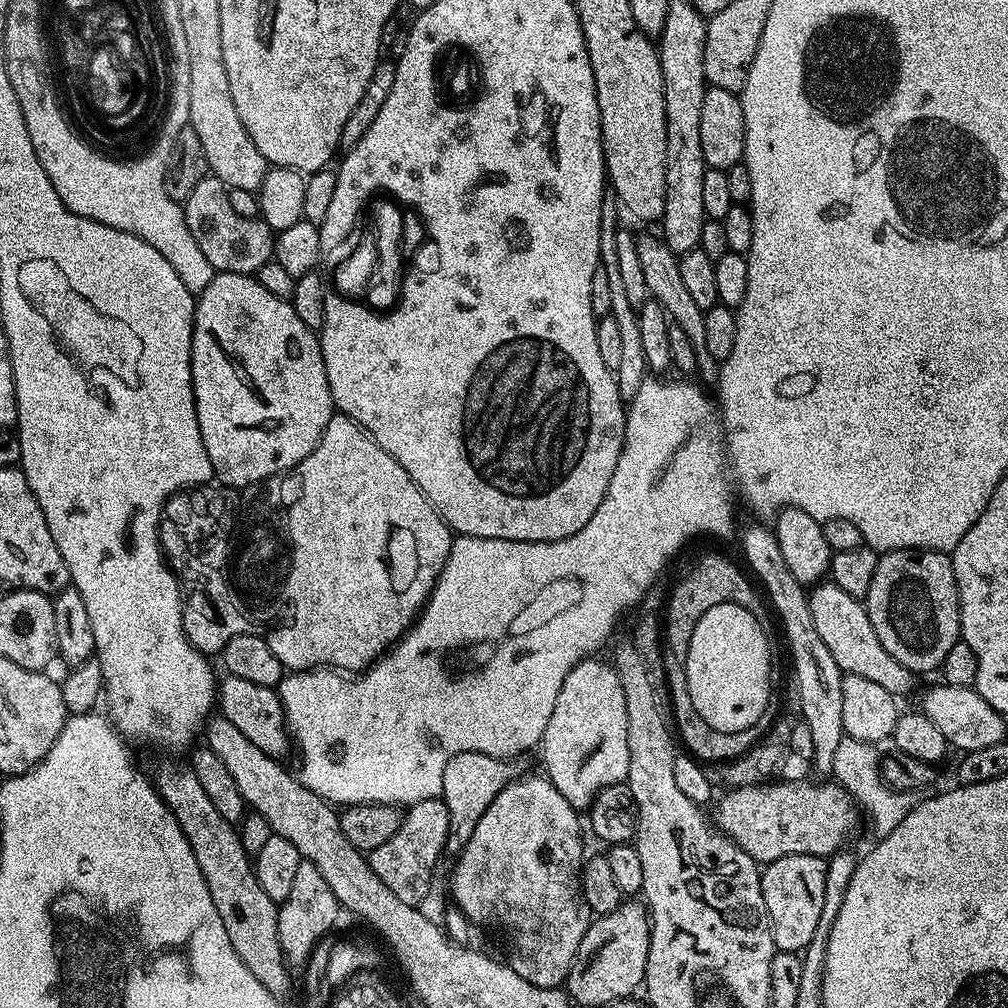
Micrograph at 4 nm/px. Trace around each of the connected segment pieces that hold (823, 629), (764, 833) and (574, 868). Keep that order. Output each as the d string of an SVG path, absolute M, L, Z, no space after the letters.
M831 582L823 583L813 592L816 593L808 596L808 605L814 618L814 630L818 630L818 638L822 638L826 650L830 650L830 658L834 658L841 673L870 678L870 682L878 682L882 690L903 698L915 686L917 677L902 666L902 662L886 654L882 642L878 642L878 634L874 634L874 626L870 626L867 607Z
M779 780L757 787L725 791L721 795L725 796L715 801L715 827L757 862L771 862L790 854L814 854L829 858L841 851L846 845L844 843L851 838L861 812L851 793L835 782L819 784L816 780Z
M522 778L506 786L478 818L474 834L459 849L452 868L452 900L472 924L480 928L497 928L509 940L506 962L526 982L543 988L561 987L568 979L582 934L594 919L581 892L581 867L586 856L580 841L580 820L575 809L558 794L547 779Z

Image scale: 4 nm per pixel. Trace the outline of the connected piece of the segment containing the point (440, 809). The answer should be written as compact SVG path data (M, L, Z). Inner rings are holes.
M433 798L423 800L411 805L405 811L402 826L390 838L388 846L388 858L390 858L390 870L386 886L398 894L398 898L404 896L416 896L423 901L427 897L428 887L432 884L432 871L436 868L436 859L440 851L445 851L448 838L448 811L443 799Z

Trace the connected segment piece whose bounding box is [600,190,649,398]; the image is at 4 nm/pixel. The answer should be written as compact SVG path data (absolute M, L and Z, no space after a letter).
M605 191L602 198L602 214L600 215L600 264L606 268L607 281L610 282L610 315L618 322L618 331L622 334L622 362L618 369L618 383L621 397L631 398L635 394L640 381L645 379L649 371L646 358L642 354L642 330L640 317L630 302L626 302L626 290L622 287L622 274L618 270L618 242L622 239L620 232L620 216L622 209L615 192Z

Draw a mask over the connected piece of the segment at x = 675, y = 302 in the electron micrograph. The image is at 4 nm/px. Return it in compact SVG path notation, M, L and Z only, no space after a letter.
M644 232L635 237L636 250L638 252L638 263L642 266L642 274L646 277L646 286L651 299L656 300L663 306L671 323L676 324L690 338L690 346L694 346L696 355L696 366L699 375L704 375L709 382L715 381L718 376L718 361L712 357L710 350L706 350L706 326L704 325L705 309L698 307L690 299L690 293L682 282L682 270L677 253L670 250L659 235L652 232Z

